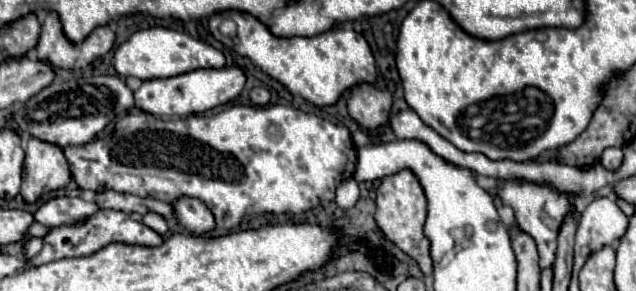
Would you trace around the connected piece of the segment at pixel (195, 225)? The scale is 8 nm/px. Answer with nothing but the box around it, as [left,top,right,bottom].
[174,198,216,236]

